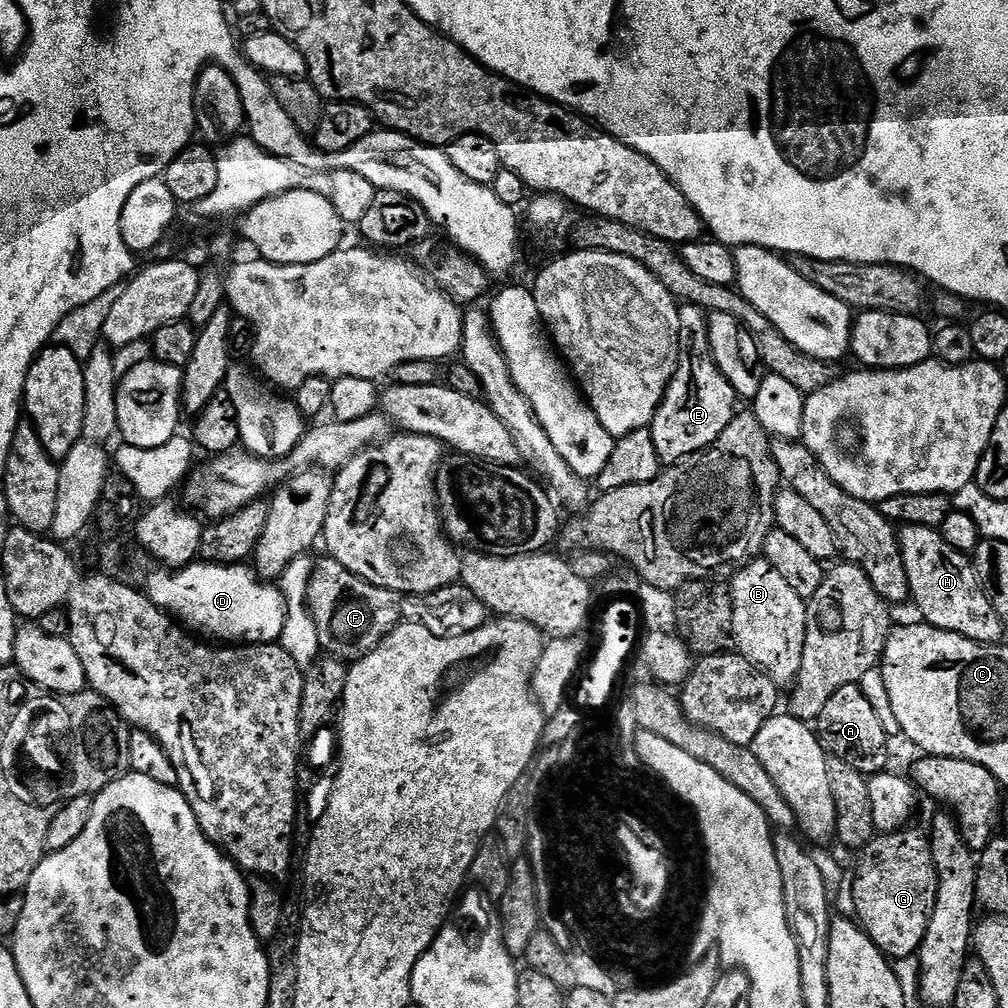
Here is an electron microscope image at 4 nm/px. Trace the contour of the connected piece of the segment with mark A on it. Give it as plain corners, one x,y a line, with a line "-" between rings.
859,684
842,686
842,690
832,695
820,717
814,721
814,731
819,736
825,752
846,762
846,766
854,766
854,770
863,772
867,777
881,773
889,767
887,764
890,737
878,719
874,706
870,706
870,698
866,698

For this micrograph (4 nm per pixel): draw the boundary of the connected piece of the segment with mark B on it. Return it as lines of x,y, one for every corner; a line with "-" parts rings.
763,558
741,568
730,582
730,591
734,610
732,637
739,655
760,668
777,687
789,687
801,670
808,621
807,601

